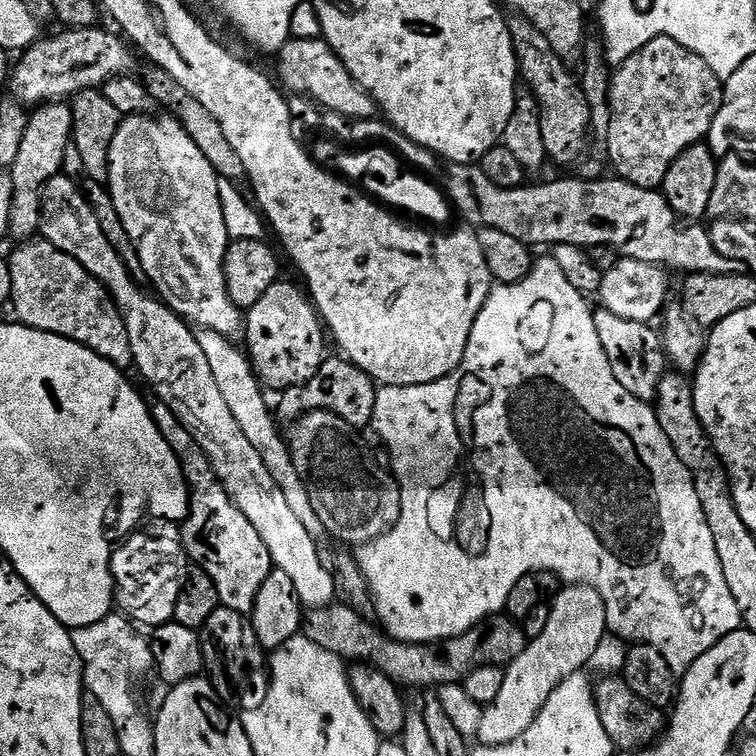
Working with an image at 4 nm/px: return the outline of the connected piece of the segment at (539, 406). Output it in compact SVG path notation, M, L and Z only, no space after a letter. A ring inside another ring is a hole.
M545 258L545 260L537 259L532 265L532 273L524 280L520 280L516 284L493 285L490 295L486 298L486 302L474 322L474 330L470 330L466 354L462 358L462 362L449 376L438 378L438 382L419 384L418 386L394 386L389 384L377 387L371 427L373 429L376 428L381 442L388 447L388 452L392 455L390 468L396 477L397 484L400 486L400 517L390 531L383 532L379 538L371 540L369 544L359 545L355 549L354 555L356 565L362 570L367 587L370 589L370 596L376 599L376 612L380 615L381 620L379 620L379 623L382 625L383 631L391 636L392 639L400 640L403 644L431 644L434 640L454 638L458 634L470 630L475 624L480 624L483 620L488 619L489 616L503 613L508 603L510 590L514 590L516 583L524 576L531 576L537 572L553 573L557 581L563 582L565 585L586 584L588 587L598 590L598 594L606 606L608 632L611 635L620 637L625 642L648 644L662 658L666 658L666 666L670 666L672 675L677 678L683 677L684 673L690 670L690 666L694 666L694 662L698 662L698 658L702 658L702 654L706 654L706 650L710 650L710 646L714 646L719 640L726 638L726 634L730 634L742 626L738 602L734 602L734 594L730 594L730 586L726 586L726 574L722 574L722 562L718 562L718 552L715 549L714 538L711 537L710 526L707 525L705 514L702 512L702 504L698 499L698 492L694 489L693 476L686 469L686 466L682 465L682 460L678 458L669 436L662 430L655 407L647 401L635 398L618 382L618 378L615 378L609 359L606 358L606 352L602 348L602 342L599 341L598 332L594 327L593 309L588 306L586 300L585 293L574 290L574 286L570 286L570 282L566 282L566 274L562 274L562 270L556 260L551 258Z

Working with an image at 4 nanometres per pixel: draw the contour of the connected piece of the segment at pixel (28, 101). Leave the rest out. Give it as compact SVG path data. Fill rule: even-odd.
M103 26L70 28L60 30L57 36L41 38L23 49L18 56L20 61L17 64L15 61L10 72L11 99L35 110L41 104L71 101L82 90L103 89L110 78L131 73L133 49L112 32L107 32Z

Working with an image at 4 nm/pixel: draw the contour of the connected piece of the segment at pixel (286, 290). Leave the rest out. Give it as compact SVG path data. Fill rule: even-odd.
M284 283L272 284L270 290L266 290L266 294L262 294L262 298L258 298L258 302L254 302L254 306L247 309L246 319L242 324L242 336L248 339L246 355L252 362L252 369L256 372L257 380L268 390L271 388L283 390L306 383L310 378L314 378L314 374L318 374L321 364L326 359L326 353L324 353L326 332L322 327L320 314L316 311L315 304L305 294L299 283L298 285Z

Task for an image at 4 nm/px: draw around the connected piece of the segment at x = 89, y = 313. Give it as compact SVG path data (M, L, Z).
M43 238L24 242L8 260L12 283L11 307L16 307L15 319L34 330L70 338L106 358L121 370L133 367L130 338L118 314L112 294L99 284L70 254L58 250Z

